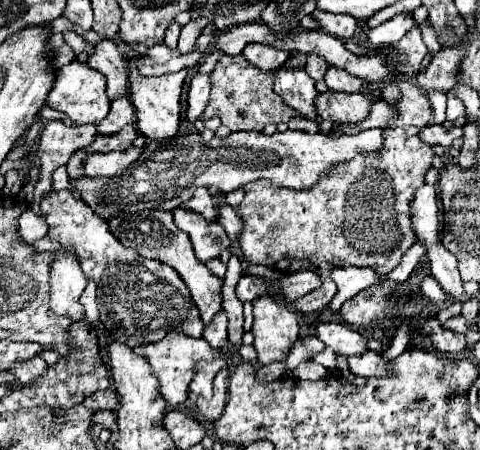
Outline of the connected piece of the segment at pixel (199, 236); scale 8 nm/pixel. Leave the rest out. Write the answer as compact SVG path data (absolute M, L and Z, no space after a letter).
M182 208L174 210L174 222L190 236L200 262L220 256L220 252L230 246L230 238L218 222L206 222L204 218L198 218L198 214L190 214Z

